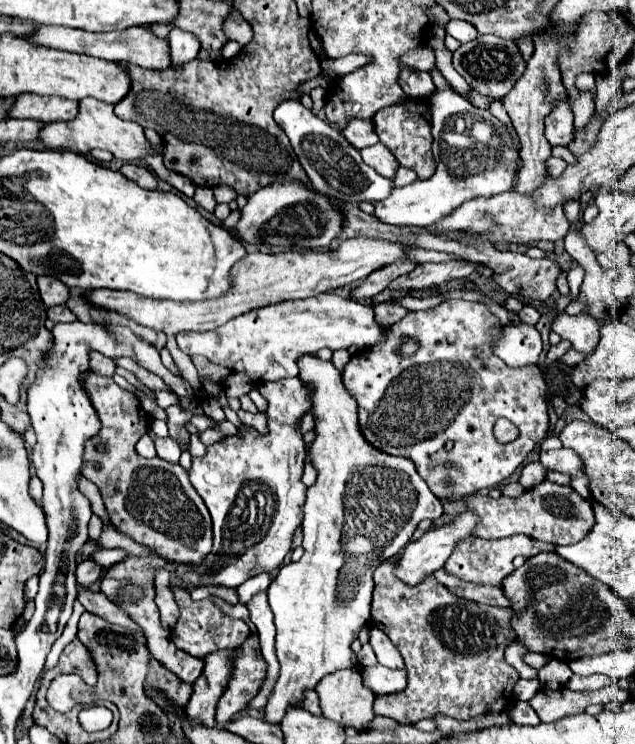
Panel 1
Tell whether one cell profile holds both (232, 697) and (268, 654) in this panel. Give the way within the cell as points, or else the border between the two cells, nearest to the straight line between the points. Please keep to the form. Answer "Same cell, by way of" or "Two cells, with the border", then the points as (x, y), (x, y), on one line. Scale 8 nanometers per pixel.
Two cells, with the border (248, 709), (249, 702), (258, 697), (258, 693), (262, 690), (268, 674), (268, 661), (263, 658), (258, 634)

